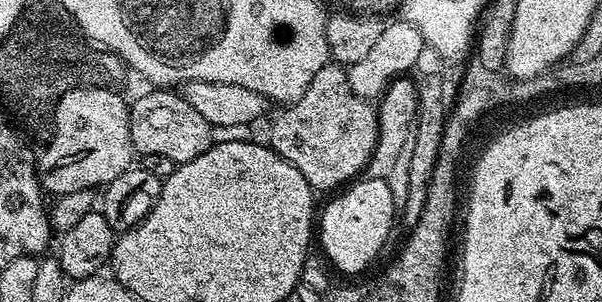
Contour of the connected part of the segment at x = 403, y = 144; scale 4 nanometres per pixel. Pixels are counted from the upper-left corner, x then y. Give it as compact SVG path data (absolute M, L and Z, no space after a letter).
M411 76L394 78L387 85L377 102L379 115L379 135L375 141L375 150L367 161L366 177L385 180L389 192L393 192L393 204L402 208L409 192L409 162L413 159L418 126L418 94Z

